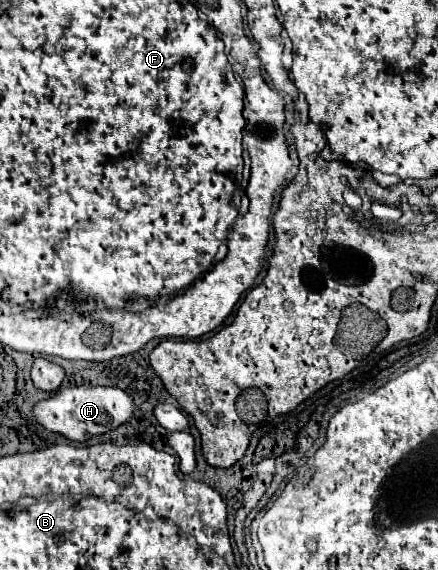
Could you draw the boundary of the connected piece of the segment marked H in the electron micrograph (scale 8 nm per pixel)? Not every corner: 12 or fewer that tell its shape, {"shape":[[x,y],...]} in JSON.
{"shape":[[61,386],[33,406],[39,426],[73,442],[133,416],[121,388]]}

